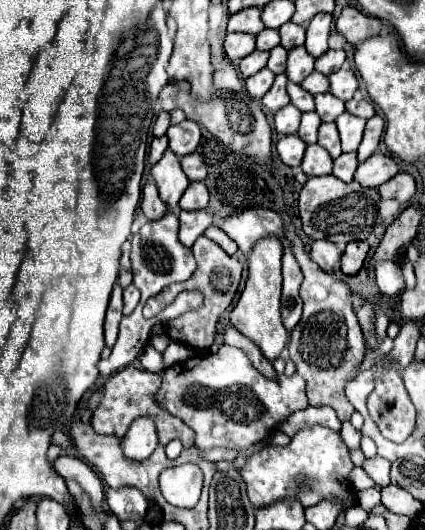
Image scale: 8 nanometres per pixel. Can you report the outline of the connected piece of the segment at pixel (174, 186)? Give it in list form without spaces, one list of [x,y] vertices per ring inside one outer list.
[[[167,149],[161,157],[159,163],[155,163],[151,167],[151,173],[155,177],[155,183],[159,187],[159,195],[161,199],[171,207],[171,209],[177,209],[179,205],[179,199],[183,195],[183,191],[187,189],[189,185],[189,179],[187,175],[183,173],[181,169],[181,163],[179,163],[179,157]]]

